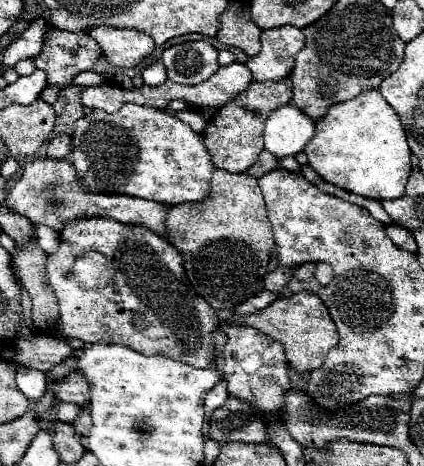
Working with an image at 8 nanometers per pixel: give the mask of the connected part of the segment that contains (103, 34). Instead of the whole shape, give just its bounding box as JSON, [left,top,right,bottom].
[87,27,155,81]

